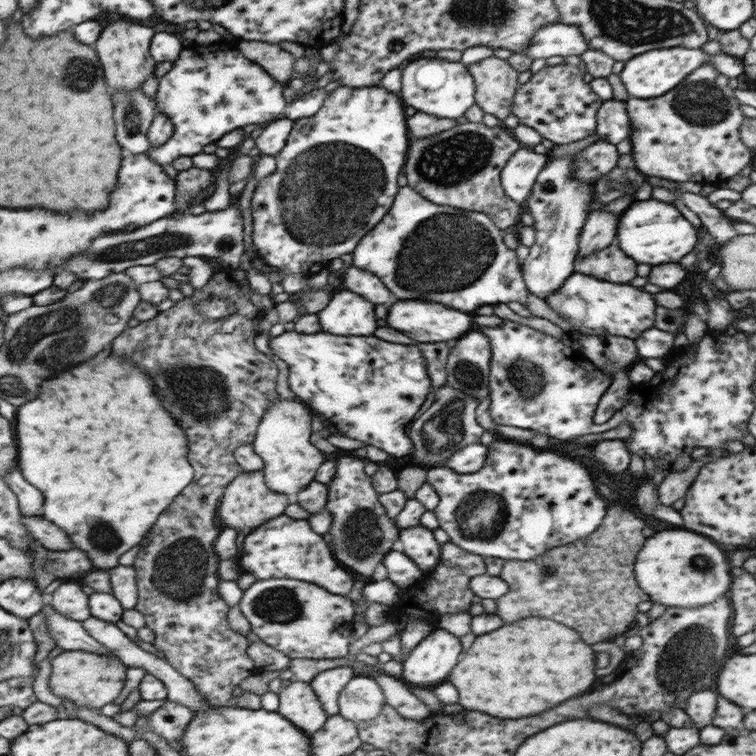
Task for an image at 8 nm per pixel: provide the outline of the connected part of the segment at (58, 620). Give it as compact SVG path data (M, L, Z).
M49 600L45 606L47 608L41 610L41 613L47 615L49 633L57 639L57 646L65 651L85 650L85 652L111 656L111 650L95 639L86 628L83 628L83 622L75 622L75 620L65 618L61 612L51 608L53 604L50 604Z

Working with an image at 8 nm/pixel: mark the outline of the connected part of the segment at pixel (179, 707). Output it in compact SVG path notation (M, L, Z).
M169 698L157 705L156 709L149 716L149 730L163 735L171 742L171 746L175 746L177 750L183 750L183 746L179 744L187 724L191 722L194 711L191 707L183 705Z

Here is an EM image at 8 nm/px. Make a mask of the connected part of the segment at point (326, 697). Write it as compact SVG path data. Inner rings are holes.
M343 666L323 670L311 680L310 686L318 696L319 702L322 703L327 718L336 716L339 713L337 696L353 676L355 676L355 672L351 670L351 667Z

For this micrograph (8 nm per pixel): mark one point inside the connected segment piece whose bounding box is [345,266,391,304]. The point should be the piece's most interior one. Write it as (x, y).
(366, 285)

